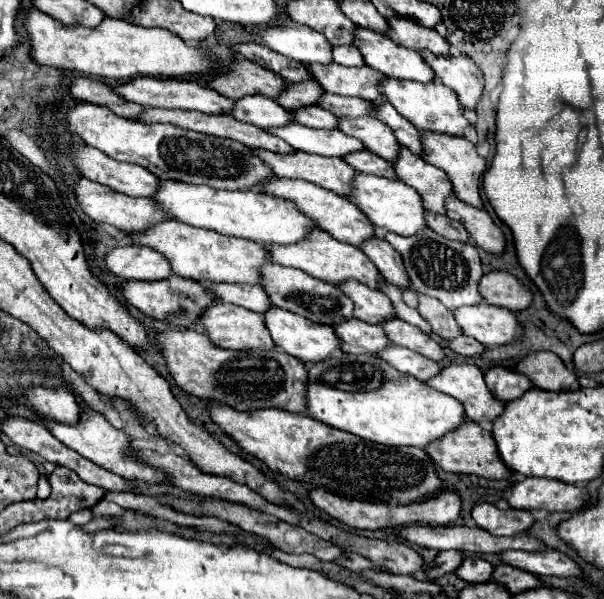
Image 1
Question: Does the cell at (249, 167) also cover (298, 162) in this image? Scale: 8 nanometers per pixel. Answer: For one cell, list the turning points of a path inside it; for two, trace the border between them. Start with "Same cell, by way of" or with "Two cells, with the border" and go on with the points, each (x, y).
Two cells, with the border (250, 149), (249, 154), (251, 156), (256, 156), (257, 160), (261, 160), (261, 162), (265, 164), (265, 166), (269, 168), (269, 170), (275, 176)

